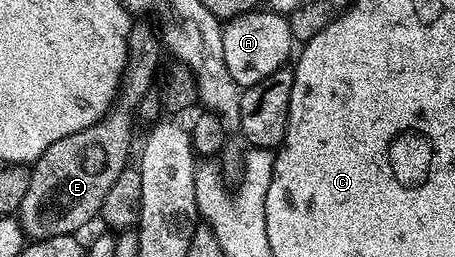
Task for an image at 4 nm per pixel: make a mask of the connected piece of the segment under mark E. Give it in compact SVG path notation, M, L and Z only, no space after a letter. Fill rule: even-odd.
M148 19L133 20L128 32L128 62L124 68L124 78L120 83L120 92L111 109L100 121L93 121L90 127L82 131L74 131L74 135L66 135L66 139L58 139L46 147L46 151L31 166L32 178L29 190L18 210L18 220L24 228L25 238L32 241L45 241L58 235L76 235L83 225L97 220L102 199L106 199L106 191L114 184L114 179L129 168L128 156L132 153L132 109L136 109L144 101L144 96L152 89L152 80L156 77L156 68L160 65L162 54L162 37L157 26Z

